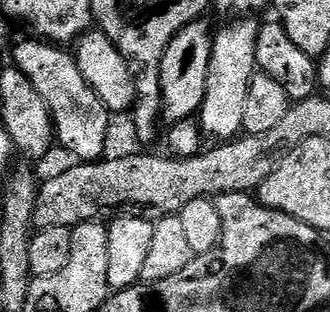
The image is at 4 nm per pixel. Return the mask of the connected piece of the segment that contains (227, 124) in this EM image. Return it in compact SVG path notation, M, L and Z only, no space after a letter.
M246 18L243 24L230 28L227 32L218 32L214 37L212 58L208 66L206 97L202 103L200 123L202 131L211 141L225 142L235 139L242 132L244 122L244 101L248 99L248 86L256 75L256 38L259 21Z

